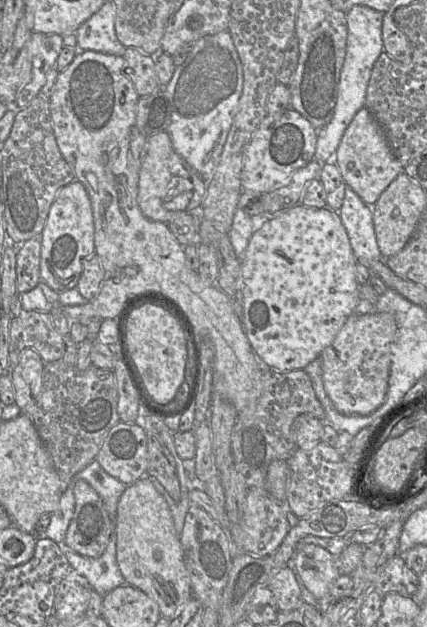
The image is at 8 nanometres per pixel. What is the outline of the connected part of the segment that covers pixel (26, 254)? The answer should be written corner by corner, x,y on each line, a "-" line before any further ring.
35,237
24,241
17,248
16,255
16,289
18,294
25,293
36,287
40,279
40,238

